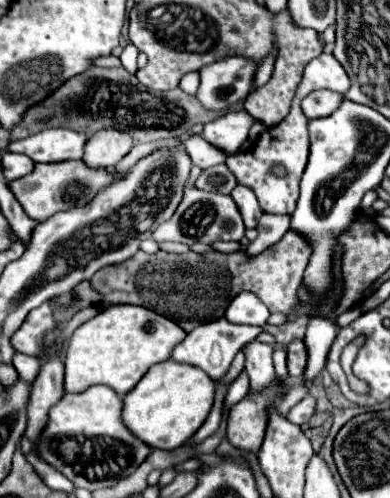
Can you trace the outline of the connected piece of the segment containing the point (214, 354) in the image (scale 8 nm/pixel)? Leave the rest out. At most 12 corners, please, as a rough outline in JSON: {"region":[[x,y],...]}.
{"region":[[228,319],[198,325],[172,359],[218,381],[264,327]]}

